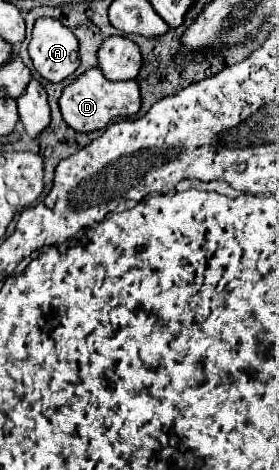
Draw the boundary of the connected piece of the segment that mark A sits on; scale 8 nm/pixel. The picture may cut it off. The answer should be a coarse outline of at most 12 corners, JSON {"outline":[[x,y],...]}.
{"outline":[[56,18],[34,22],[28,54],[50,82],[78,68],[78,40]]}

